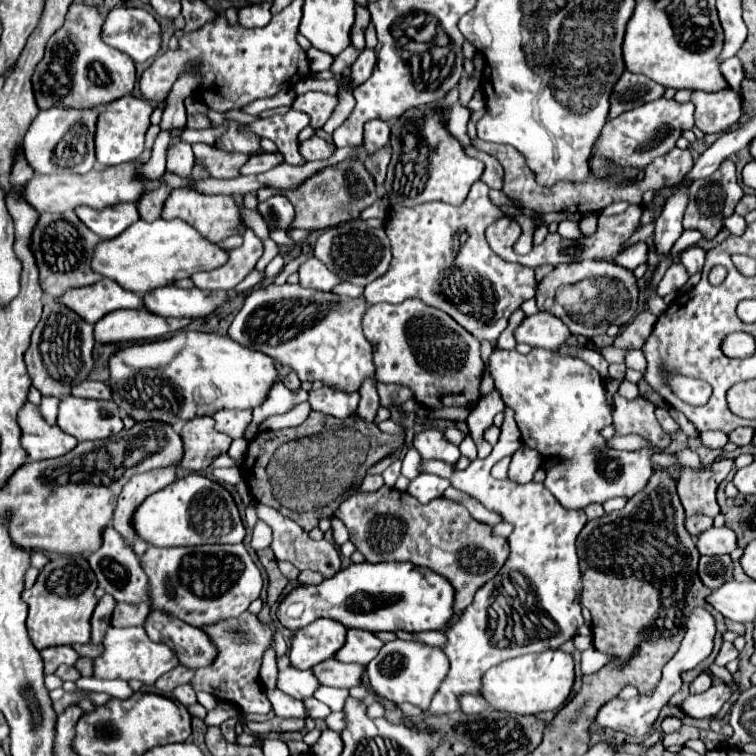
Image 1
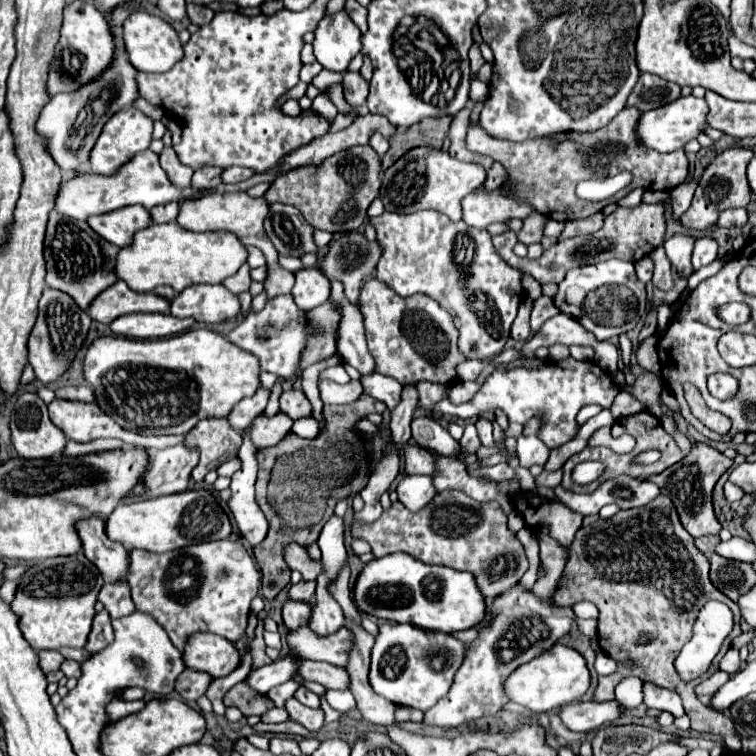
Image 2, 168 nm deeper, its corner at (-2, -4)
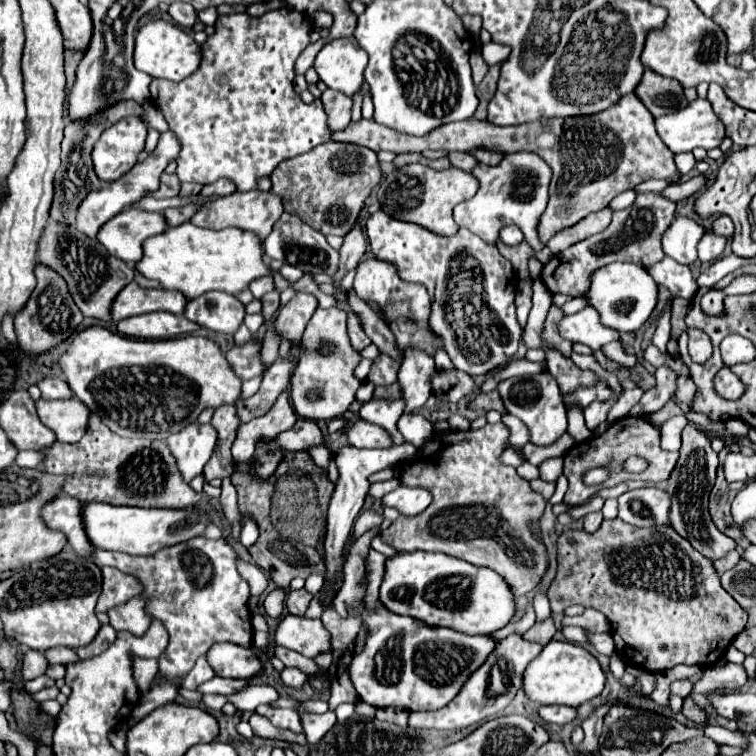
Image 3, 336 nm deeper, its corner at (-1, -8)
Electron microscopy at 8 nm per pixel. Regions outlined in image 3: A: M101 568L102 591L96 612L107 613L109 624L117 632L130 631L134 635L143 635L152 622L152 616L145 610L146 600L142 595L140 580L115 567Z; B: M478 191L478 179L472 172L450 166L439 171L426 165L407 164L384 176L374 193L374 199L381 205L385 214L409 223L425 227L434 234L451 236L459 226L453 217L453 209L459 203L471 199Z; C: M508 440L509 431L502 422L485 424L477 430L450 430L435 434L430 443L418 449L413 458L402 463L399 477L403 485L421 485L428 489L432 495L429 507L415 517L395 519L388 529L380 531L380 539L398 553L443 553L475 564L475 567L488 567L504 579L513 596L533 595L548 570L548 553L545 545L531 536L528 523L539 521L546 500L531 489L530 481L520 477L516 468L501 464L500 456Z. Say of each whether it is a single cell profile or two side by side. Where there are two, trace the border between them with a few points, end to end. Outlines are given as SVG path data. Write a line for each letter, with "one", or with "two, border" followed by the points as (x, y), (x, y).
A: two, border (141, 595), (136, 595), (124, 603), (113, 607), (107, 613)
B: one
C: one

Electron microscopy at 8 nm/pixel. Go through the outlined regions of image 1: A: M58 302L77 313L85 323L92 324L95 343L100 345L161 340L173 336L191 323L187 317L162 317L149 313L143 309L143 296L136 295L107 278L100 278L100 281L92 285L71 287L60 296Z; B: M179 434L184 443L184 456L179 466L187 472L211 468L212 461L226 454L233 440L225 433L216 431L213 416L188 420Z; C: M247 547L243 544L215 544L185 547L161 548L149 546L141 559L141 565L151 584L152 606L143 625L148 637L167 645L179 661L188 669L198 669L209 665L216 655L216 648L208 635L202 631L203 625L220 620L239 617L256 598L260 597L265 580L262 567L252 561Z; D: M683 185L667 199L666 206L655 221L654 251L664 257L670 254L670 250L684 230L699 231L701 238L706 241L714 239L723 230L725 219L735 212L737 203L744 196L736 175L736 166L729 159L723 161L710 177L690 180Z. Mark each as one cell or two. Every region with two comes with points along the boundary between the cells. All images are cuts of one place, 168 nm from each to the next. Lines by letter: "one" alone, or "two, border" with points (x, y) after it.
A: two, border (142, 309), (120, 308), (112, 310), (100, 317), (92, 325)
B: one
C: two, border (152, 609), (165, 610), (177, 618), (200, 628)
D: two, border (684, 186), (687, 202), (682, 215), (682, 226), (685, 229)

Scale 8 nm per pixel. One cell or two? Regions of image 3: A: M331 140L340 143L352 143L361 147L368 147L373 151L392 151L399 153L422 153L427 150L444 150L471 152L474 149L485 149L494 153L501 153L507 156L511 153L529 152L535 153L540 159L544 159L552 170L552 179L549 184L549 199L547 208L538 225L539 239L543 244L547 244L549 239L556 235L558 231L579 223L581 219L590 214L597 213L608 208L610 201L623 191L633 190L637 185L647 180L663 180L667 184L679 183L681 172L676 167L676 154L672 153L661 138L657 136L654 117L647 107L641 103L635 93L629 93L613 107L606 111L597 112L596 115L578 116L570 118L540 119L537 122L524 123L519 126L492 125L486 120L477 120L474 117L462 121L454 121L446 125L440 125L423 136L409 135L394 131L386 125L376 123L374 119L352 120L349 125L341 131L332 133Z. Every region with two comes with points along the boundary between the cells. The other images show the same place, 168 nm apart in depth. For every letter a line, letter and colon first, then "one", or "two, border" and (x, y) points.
A: one

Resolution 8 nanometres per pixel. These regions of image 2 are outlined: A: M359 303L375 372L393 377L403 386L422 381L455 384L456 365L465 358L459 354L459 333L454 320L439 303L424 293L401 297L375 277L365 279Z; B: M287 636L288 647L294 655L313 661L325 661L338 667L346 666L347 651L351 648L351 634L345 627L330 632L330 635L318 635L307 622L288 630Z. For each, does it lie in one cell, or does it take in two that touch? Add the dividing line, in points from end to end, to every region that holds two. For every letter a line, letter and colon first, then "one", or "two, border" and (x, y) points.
A: one
B: one

